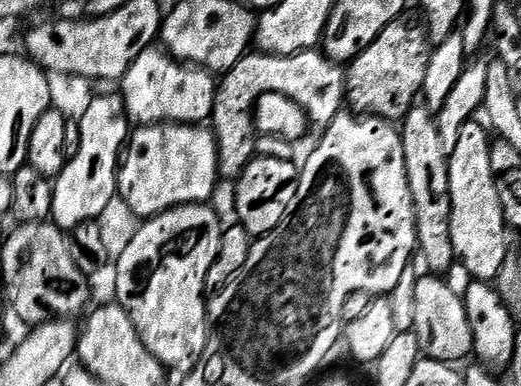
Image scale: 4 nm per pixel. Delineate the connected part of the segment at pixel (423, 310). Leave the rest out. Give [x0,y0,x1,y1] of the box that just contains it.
[414,273,474,363]

